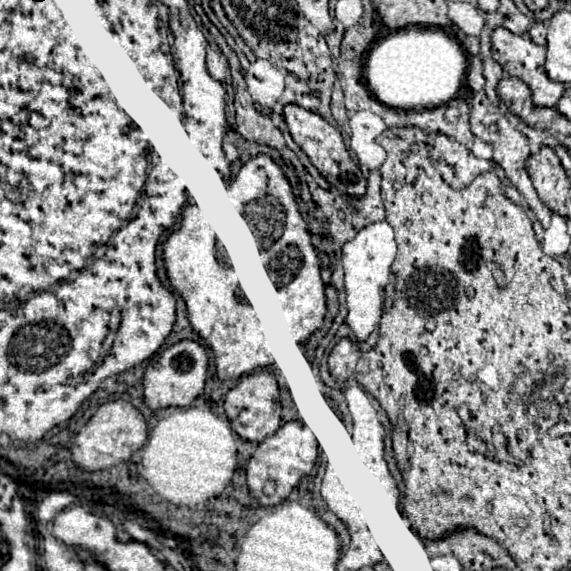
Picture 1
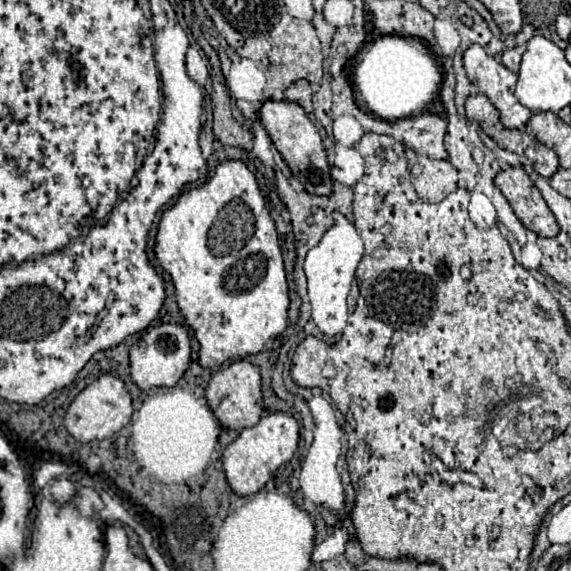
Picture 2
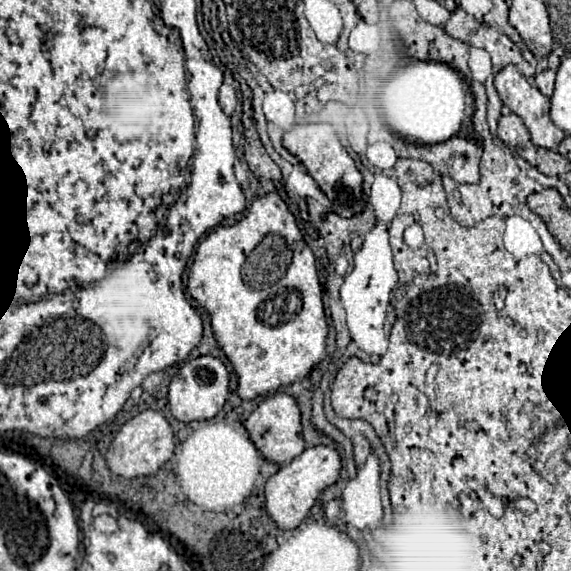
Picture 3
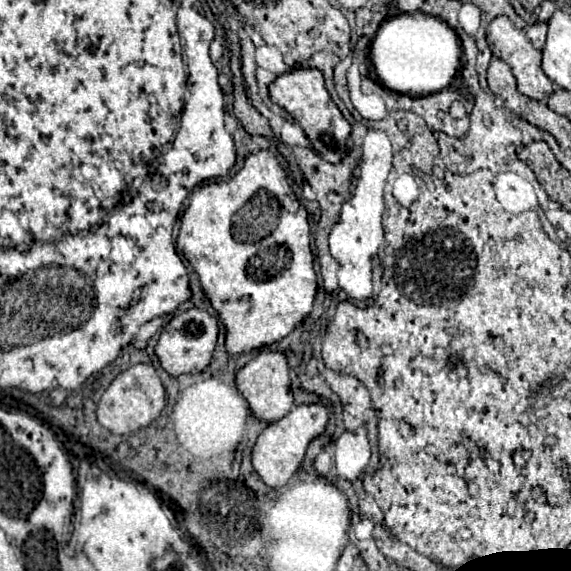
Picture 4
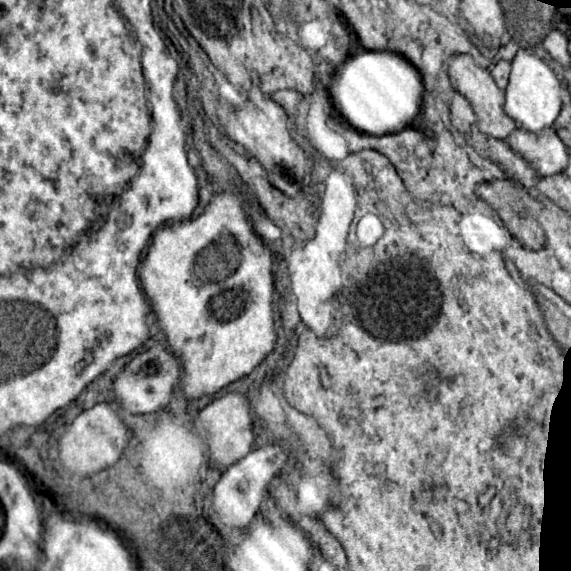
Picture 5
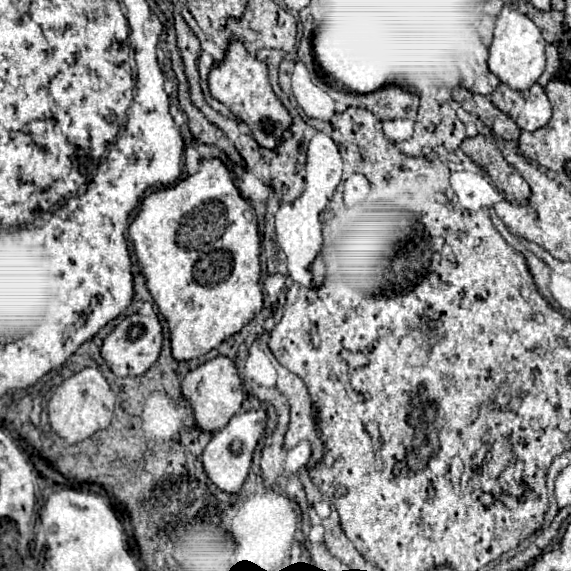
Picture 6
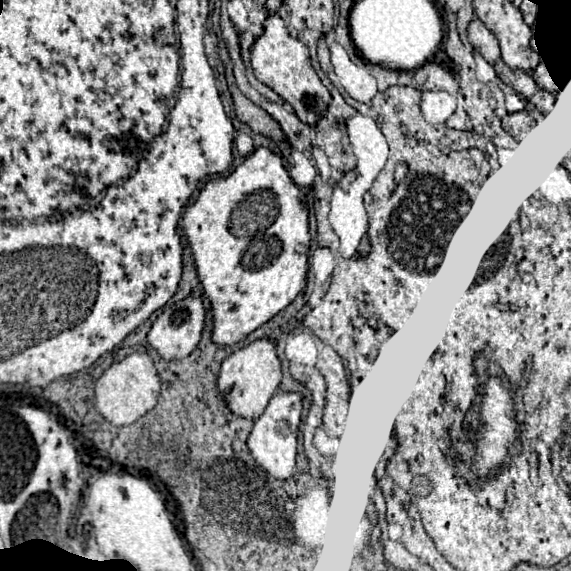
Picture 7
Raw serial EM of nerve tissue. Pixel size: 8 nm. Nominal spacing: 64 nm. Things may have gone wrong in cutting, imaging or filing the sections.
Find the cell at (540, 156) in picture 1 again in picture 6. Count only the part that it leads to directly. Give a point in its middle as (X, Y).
(510, 182)

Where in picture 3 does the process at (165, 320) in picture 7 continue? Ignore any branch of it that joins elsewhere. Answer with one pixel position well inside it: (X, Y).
(200, 391)

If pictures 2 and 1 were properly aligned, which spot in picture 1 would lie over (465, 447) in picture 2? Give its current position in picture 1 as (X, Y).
(506, 432)

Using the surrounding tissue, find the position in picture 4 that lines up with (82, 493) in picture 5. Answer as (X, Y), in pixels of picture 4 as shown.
(119, 455)

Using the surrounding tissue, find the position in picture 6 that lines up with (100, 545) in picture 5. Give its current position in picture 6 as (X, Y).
(94, 507)

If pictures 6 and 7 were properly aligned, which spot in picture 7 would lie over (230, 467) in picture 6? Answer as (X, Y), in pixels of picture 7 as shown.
(280, 448)

